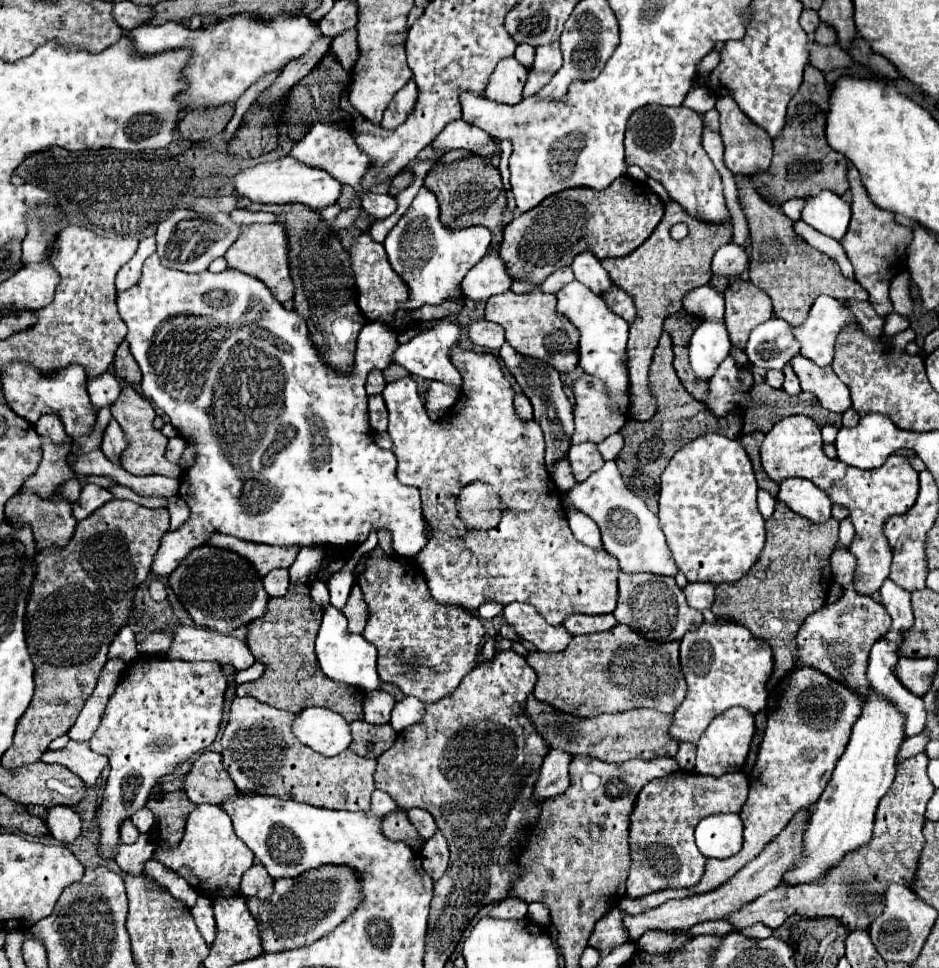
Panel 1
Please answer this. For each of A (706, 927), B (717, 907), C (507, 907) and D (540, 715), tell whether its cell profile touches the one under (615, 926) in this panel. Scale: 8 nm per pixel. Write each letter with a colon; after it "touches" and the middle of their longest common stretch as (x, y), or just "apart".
A: apart
B: touches (624, 927)
C: apart
D: apart

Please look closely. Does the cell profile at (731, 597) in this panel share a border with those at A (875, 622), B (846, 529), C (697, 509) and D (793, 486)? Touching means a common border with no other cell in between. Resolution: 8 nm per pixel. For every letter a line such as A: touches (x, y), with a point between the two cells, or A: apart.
A: touches (797, 633)
B: touches (838, 534)
C: touches (753, 564)
D: touches (802, 515)

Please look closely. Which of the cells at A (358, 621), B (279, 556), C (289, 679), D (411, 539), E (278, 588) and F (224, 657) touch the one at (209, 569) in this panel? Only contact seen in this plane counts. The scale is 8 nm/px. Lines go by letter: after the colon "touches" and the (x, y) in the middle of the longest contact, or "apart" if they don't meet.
A: apart
B: touches (238, 554)
C: touches (262, 613)
D: touches (185, 556)
E: touches (263, 587)
F: touches (210, 628)

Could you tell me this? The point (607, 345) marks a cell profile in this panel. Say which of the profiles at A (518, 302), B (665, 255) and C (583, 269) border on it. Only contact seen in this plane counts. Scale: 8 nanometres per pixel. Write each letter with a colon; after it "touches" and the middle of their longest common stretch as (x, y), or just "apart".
A: touches (574, 326)
B: touches (627, 368)
C: touches (588, 287)

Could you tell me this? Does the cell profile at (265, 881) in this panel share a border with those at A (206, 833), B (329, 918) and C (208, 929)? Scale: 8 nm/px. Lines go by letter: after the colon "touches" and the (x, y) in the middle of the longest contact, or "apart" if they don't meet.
A: touches (242, 875)
B: touches (262, 898)
C: apart

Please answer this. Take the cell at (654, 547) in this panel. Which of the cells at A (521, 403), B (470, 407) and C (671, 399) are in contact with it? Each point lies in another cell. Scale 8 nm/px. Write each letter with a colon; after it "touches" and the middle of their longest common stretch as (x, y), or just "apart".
A: apart
B: touches (614, 557)
C: touches (632, 491)

